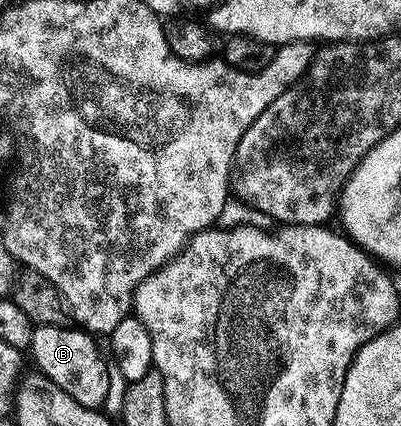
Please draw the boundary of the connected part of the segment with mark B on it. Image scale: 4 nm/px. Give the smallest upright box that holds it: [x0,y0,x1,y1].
[28,326,109,410]

